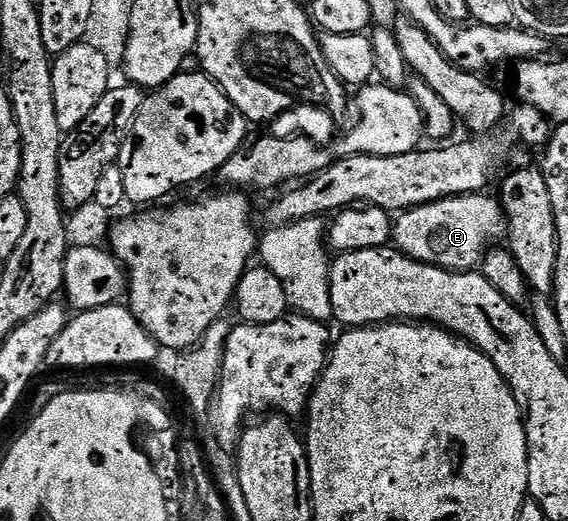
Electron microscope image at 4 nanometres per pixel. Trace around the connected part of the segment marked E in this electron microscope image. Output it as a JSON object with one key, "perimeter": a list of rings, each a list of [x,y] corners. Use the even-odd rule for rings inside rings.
{"perimeter":[[[468,192],[461,196],[449,196],[423,204],[419,208],[409,208],[394,221],[393,244],[404,256],[426,264],[436,264],[439,268],[449,268],[457,272],[475,270],[482,265],[483,257],[496,242],[507,240],[507,216],[503,205],[488,194]]]}

